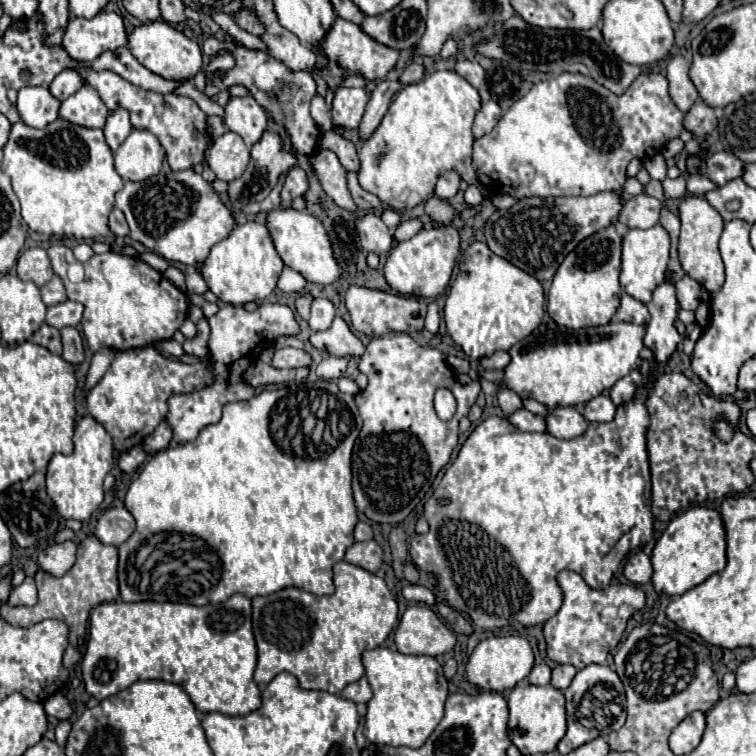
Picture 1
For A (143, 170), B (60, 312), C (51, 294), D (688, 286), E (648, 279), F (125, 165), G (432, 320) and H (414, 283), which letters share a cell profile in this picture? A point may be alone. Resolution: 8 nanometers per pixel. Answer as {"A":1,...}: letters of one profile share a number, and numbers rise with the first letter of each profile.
{"A":1,"B":2,"C":3,"D":4,"E":5,"F":1,"G":6,"H":7}

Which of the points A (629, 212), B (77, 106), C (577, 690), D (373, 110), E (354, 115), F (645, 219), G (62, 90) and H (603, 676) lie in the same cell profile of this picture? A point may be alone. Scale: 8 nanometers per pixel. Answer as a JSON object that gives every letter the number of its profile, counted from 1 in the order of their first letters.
{"A":1,"B":2,"C":3,"D":4,"E":5,"F":1,"G":6,"H":3}

